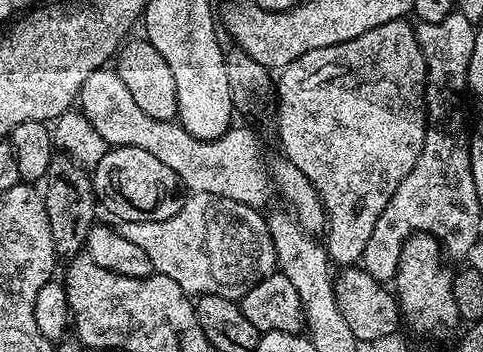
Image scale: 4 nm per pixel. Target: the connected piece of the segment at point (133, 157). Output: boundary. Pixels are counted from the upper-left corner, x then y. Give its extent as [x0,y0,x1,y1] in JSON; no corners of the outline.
[93,146,185,222]

